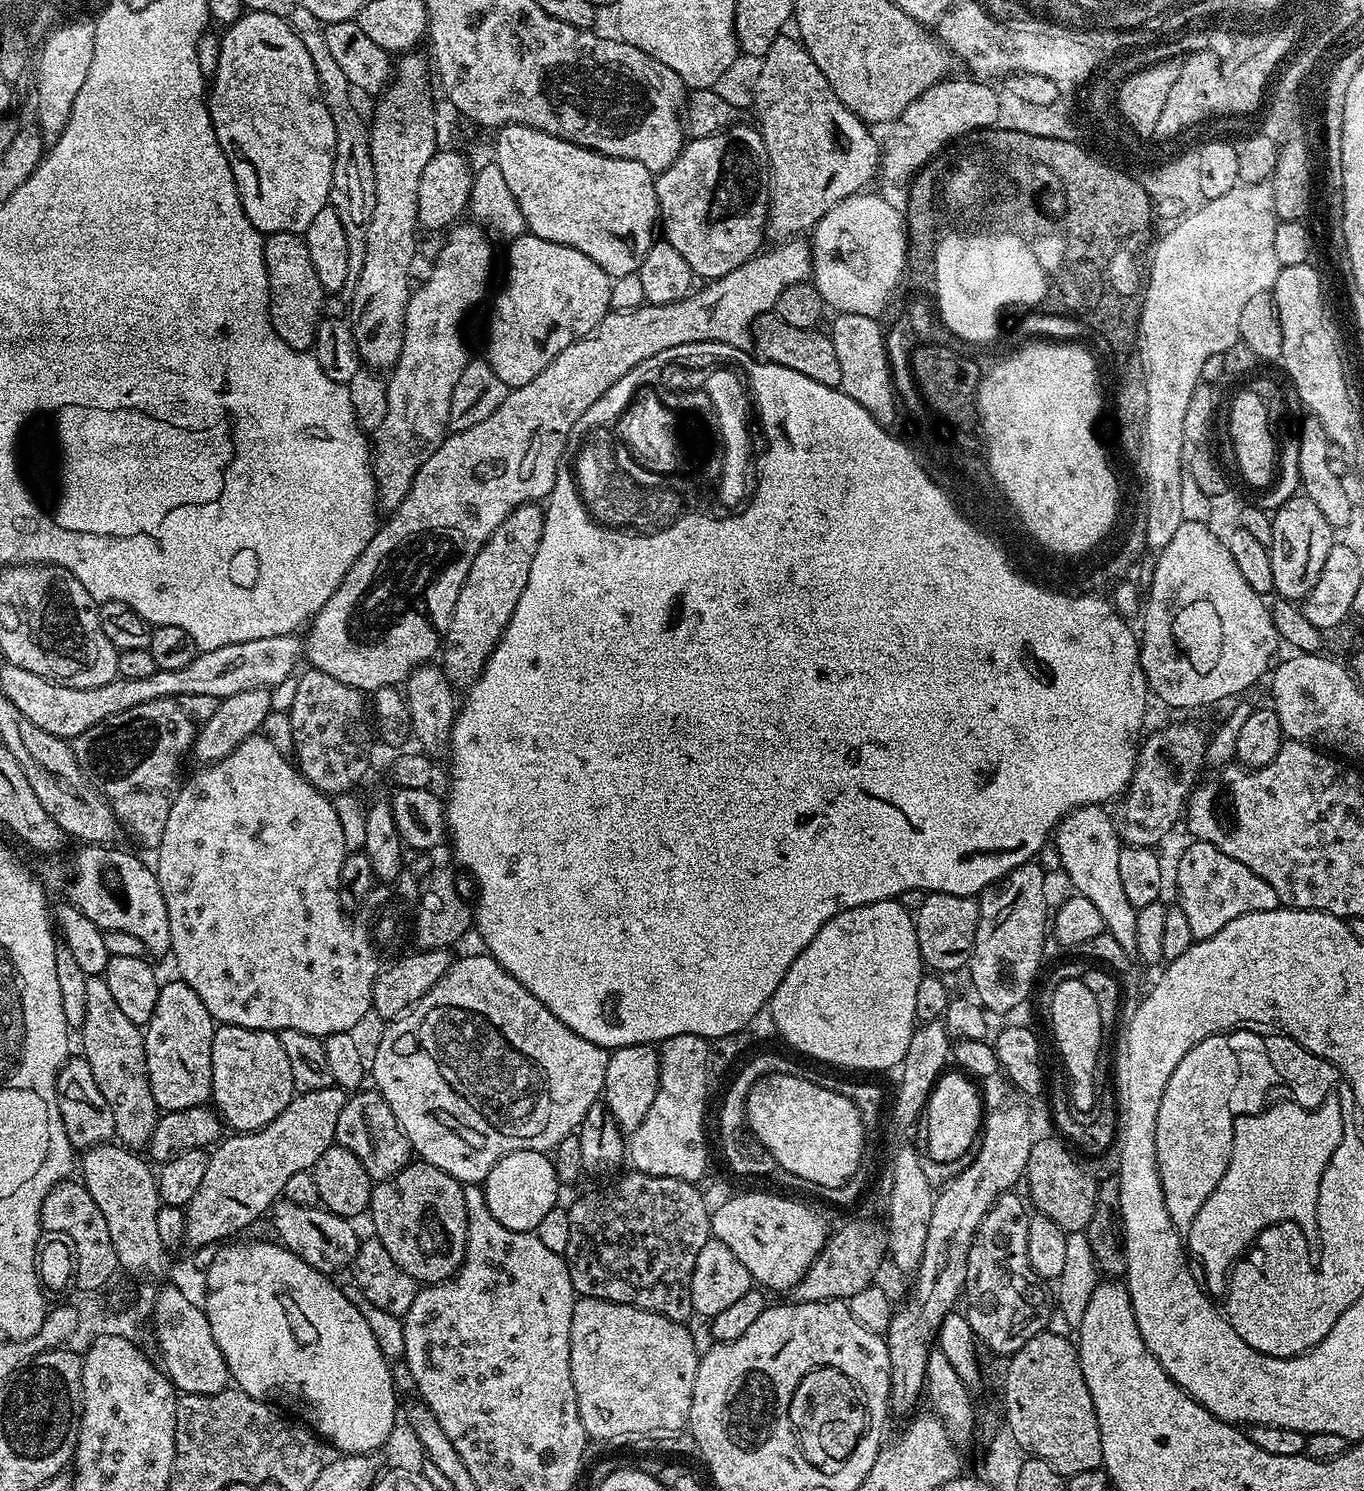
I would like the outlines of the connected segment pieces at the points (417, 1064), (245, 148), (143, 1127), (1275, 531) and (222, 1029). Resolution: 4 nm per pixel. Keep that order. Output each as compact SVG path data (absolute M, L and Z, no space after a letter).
M487 954L464 956L457 964L455 961L447 974L420 999L419 1007L385 1028L388 1029L381 1034L376 1053L370 1056L370 1080L376 1083L373 1084L375 1091L380 1092L382 1098L386 1098L390 1110L394 1110L394 1118L398 1118L398 1126L402 1126L406 1138L411 1142L413 1153L423 1163L433 1164L438 1170L450 1174L461 1185L483 1185L490 1170L507 1152L530 1150L547 1153L548 1148L562 1143L571 1132L573 1135L579 1129L590 1106L598 1103L604 1091L609 1049L594 1046L592 1042L586 1042L586 1038L574 1034L570 1026L554 1018L554 1014L550 1014L550 1010L546 1010L546 1006L542 1006L542 1002L538 1002L538 998L534 998L526 986L517 982L493 956Z
M245 11L242 16L230 26L223 29L224 37L220 40L220 53L216 56L216 73L210 76L210 91L207 93L208 113L214 126L214 134L230 162L230 170L234 174L236 192L240 196L240 205L244 208L246 218L261 234L273 232L304 233L314 222L318 210L329 207L328 195L332 189L332 167L336 157L336 123L326 106L326 102L320 96L318 78L314 74L314 62L310 62L310 54L306 54L306 46L298 39L298 34L290 30L290 26L282 18L278 18L269 12Z
M90 976L86 982L86 1022L82 1035L84 1035L84 1049L82 1049L84 1060L90 1062L90 1074L94 1074L94 1082L98 1082L98 1090L102 1090L102 1098L106 1098L106 1106L110 1106L110 1114L114 1114L115 1139L129 1150L147 1149L148 1140L154 1134L158 1109L154 1102L154 1094L150 1094L144 1033L140 1026L130 1022L130 1019L122 1014L103 976Z
M1303 494L1292 496L1284 505L1275 510L1272 520L1272 540L1270 539L1270 566L1274 569L1275 595L1285 596L1288 600L1303 601L1305 596L1314 590L1314 582L1318 582L1318 574L1322 574L1322 566L1326 566L1326 554L1330 554L1333 541L1333 529L1326 518L1322 518L1322 510L1310 502Z
M220 1024L212 1043L212 1099L215 1111L225 1125L232 1127L233 1133L258 1131L274 1122L292 1098L294 1089L290 1074L290 1058L282 1046L279 1035L267 1028L247 1028L233 1024Z

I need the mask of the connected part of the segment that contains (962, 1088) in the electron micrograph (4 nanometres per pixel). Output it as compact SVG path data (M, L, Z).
M959 1070L945 1071L934 1084L926 1107L926 1119L928 1118L928 1155L926 1152L926 1156L929 1161L953 1162L956 1158L962 1157L962 1154L966 1154L971 1148L971 1143L981 1135L980 1092L975 1086L977 1087Z

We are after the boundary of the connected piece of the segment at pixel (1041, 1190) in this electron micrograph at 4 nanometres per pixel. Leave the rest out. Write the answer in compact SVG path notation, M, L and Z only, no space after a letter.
M1044 1136L1033 1141L1025 1181L1030 1198L1041 1215L1051 1218L1068 1233L1079 1232L1087 1229L1094 1214L1099 1181L1076 1160L1066 1148L1067 1143L1058 1138Z

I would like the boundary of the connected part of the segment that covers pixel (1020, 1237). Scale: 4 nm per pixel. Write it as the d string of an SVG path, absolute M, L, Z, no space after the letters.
M1015 1191L1001 1194L992 1203L986 1218L982 1218L975 1236L972 1237L970 1258L966 1262L966 1282L962 1293L963 1303L968 1303L966 1315L977 1341L983 1347L985 1344L990 1351L1004 1356L1003 1358L1010 1358L1015 1352L1022 1350L1022 1346L1026 1346L1030 1338L1034 1338L1051 1325L1048 1323L1051 1322L1052 1316L1054 1320L1053 1297L1049 1289L1048 1292L1044 1289L1047 1288L1045 1281L1041 1280L1037 1272L1032 1269L1030 1258L1026 1254L1026 1234L1030 1212L1024 1209L1023 1202L1016 1195Z

